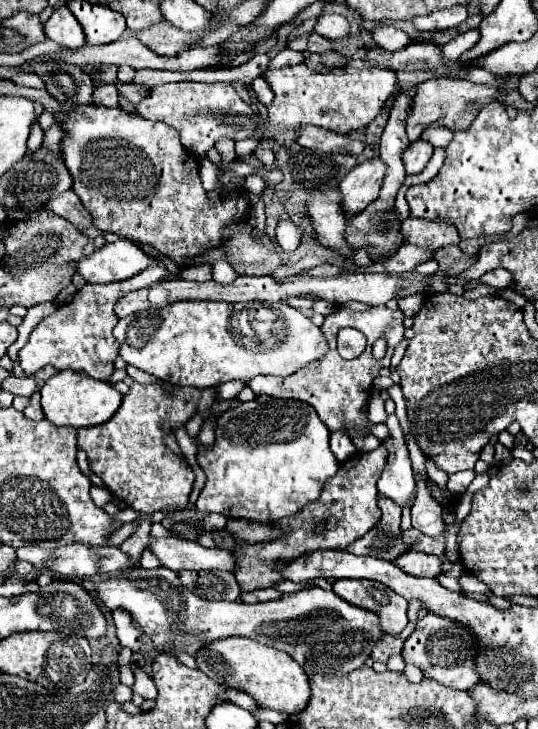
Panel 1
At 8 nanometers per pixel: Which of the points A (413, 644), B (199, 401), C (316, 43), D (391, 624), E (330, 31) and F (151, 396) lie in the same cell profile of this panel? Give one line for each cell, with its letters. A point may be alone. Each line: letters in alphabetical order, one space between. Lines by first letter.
A
B F
C
D
E

